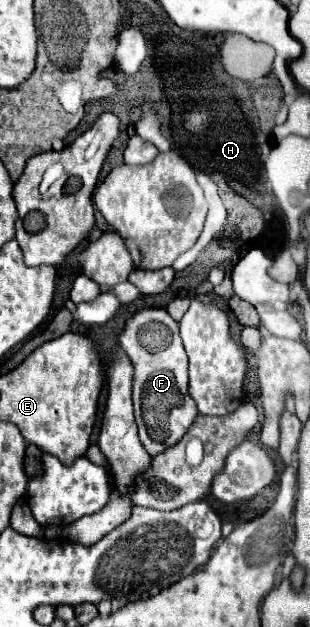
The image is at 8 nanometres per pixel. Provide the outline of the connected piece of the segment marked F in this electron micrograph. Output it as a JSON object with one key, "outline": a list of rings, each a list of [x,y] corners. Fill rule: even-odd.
{"outline":[[[143,308],[143,310],[135,312],[125,322],[125,328],[119,336],[119,344],[135,368],[133,404],[135,404],[135,420],[139,426],[139,440],[141,440],[143,448],[151,456],[155,456],[155,454],[163,452],[165,448],[177,444],[181,440],[181,436],[187,432],[187,428],[191,426],[191,422],[195,420],[195,416],[199,416],[193,398],[187,394],[187,384],[189,384],[189,380],[187,380],[187,354],[185,354],[183,344],[181,344],[179,324],[167,314],[165,308]]]}

